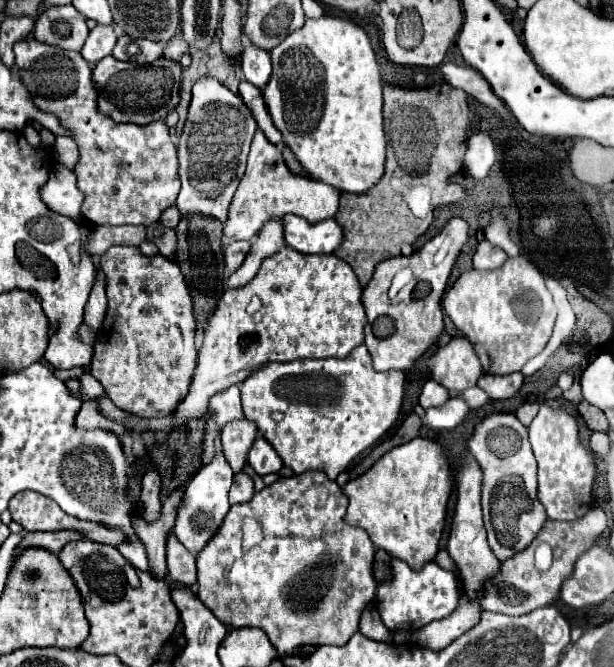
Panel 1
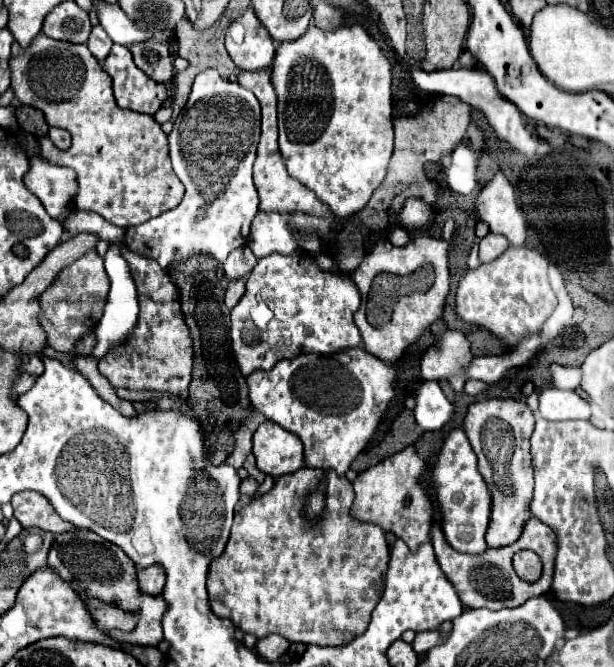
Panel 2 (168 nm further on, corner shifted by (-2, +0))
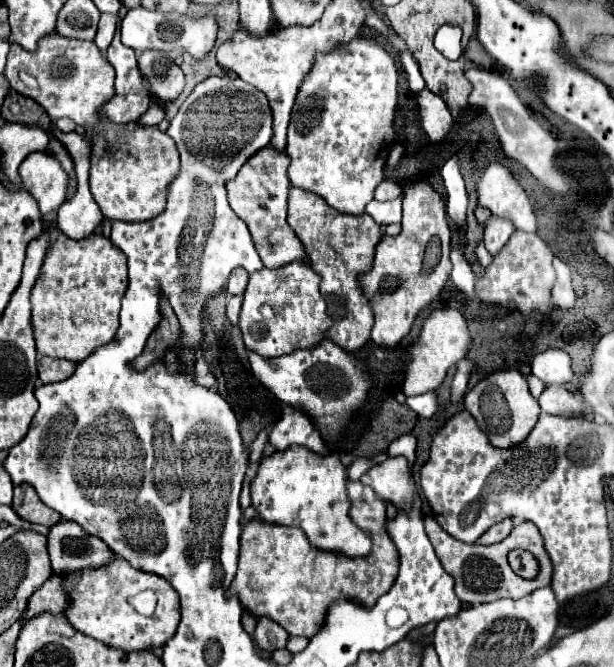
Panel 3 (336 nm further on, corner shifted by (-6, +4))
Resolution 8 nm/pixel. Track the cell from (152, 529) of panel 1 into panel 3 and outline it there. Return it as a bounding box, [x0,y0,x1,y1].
[62,557,180,651]

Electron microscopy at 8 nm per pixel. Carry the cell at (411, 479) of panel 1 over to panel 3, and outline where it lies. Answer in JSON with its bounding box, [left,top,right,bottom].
[360,457,414,509]

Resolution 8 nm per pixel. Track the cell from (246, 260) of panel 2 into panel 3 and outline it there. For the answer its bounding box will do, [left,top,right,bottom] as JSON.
[226,269,248,297]

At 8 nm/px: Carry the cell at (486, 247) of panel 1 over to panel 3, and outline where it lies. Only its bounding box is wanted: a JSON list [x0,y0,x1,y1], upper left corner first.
[484,217,516,255]

